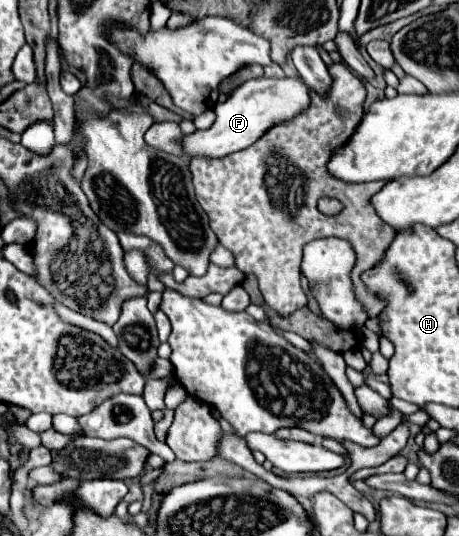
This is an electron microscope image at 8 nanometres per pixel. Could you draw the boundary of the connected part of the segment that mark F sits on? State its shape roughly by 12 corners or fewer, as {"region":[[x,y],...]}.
{"region":[[300,77],[246,81],[182,135],[188,159],[246,149],[310,103]]}

